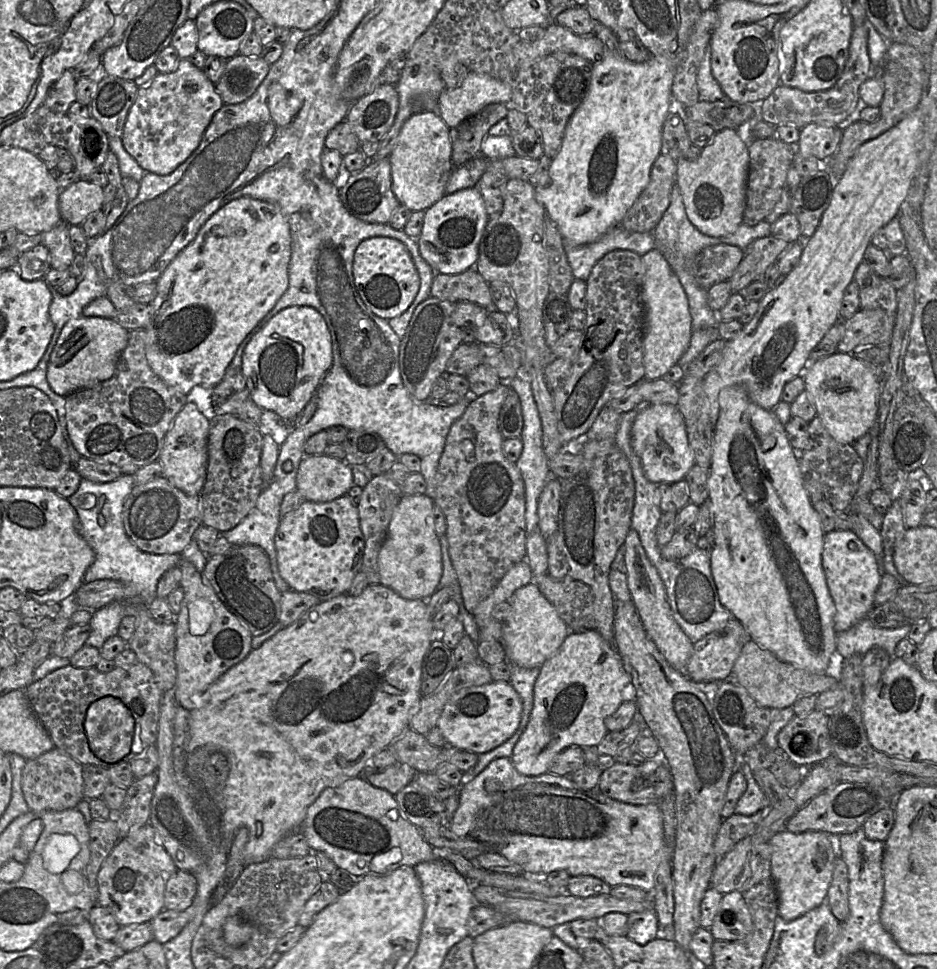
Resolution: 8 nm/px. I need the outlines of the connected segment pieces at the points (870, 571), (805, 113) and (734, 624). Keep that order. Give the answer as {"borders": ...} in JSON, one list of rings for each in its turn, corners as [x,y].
{"borders":[[[[835,529],[825,533],[822,566],[836,608],[835,631],[849,630],[867,618],[868,613],[875,607],[874,598],[884,571],[874,553],[852,530]]],[[[865,25],[853,27],[849,56],[844,71],[833,87],[815,92],[779,84],[760,105],[760,119],[773,126],[792,125],[798,129],[810,123],[845,125],[848,117],[859,105],[859,88],[868,79],[871,60],[868,54],[868,30]]],[[[732,618],[721,630],[694,643],[685,673],[694,682],[721,682],[731,678],[733,666],[750,636],[743,624]]]]}

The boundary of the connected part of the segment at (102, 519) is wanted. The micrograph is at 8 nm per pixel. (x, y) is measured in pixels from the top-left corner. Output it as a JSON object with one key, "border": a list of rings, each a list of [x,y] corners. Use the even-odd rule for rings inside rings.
{"border":[[[123,475],[114,481],[96,483],[82,479],[77,491],[68,498],[77,511],[78,531],[94,552],[94,561],[87,568],[83,582],[100,579],[117,580],[135,590],[135,599],[149,605],[156,598],[156,586],[162,575],[178,566],[181,554],[153,554],[140,550],[128,537],[123,524],[124,502],[135,486],[133,475]],[[86,494],[96,498],[93,508],[85,509],[83,499]]]}

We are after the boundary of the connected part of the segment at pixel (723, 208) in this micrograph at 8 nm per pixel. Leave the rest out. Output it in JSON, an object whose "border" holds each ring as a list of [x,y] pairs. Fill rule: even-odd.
{"border":[[[726,128],[715,133],[698,158],[676,160],[676,185],[680,188],[687,217],[707,236],[732,234],[743,221],[749,172],[748,143],[737,129]]]}

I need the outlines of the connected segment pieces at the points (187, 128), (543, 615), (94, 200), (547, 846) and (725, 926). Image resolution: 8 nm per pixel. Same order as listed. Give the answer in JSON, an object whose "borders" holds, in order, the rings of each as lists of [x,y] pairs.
{"borders":[[[[180,59],[173,72],[158,72],[149,84],[139,87],[124,125],[123,146],[145,172],[170,174],[199,146],[214,114],[223,105],[215,84],[207,78],[203,70],[194,66],[189,59]]],[[[532,583],[517,589],[509,602],[512,612],[503,622],[501,643],[507,660],[514,666],[522,668],[540,668],[561,647],[570,629],[558,615],[555,607]]],[[[79,179],[59,194],[58,207],[62,221],[68,225],[81,225],[92,213],[103,210],[104,188]]],[[[510,758],[493,760],[473,780],[462,784],[459,792],[459,806],[455,811],[449,829],[457,836],[475,840],[485,846],[485,853],[494,852],[519,865],[524,872],[545,876],[555,870],[565,870],[570,876],[591,875],[602,879],[610,886],[629,885],[639,887],[652,895],[655,885],[655,873],[662,860],[671,855],[671,849],[665,844],[663,837],[663,815],[656,804],[634,805],[614,800],[602,794],[598,788],[583,791],[566,776],[558,776],[550,772],[539,776],[525,776],[513,766]]],[[[740,890],[723,895],[710,931],[715,940],[735,941],[753,930],[752,916]]]]}

